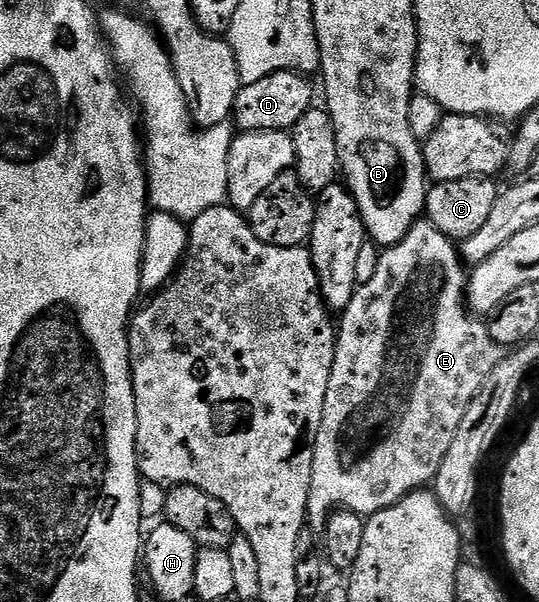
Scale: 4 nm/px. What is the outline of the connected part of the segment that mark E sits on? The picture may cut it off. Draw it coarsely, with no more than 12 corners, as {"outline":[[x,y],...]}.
{"outline":[[420,218],[337,320],[310,527],[426,489],[504,345]]}

